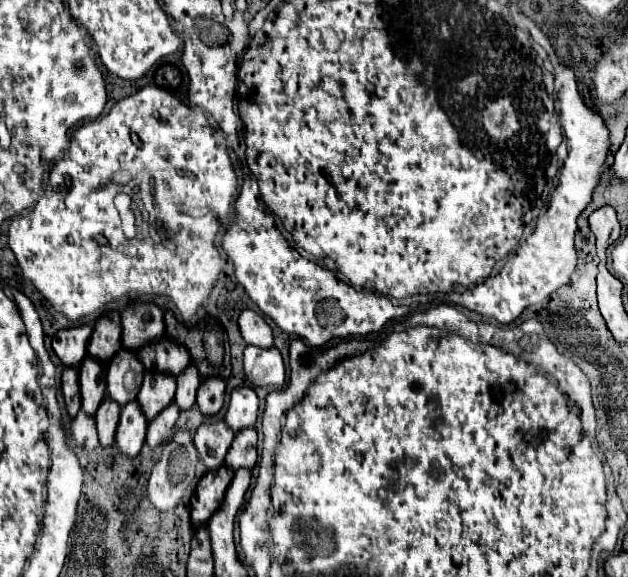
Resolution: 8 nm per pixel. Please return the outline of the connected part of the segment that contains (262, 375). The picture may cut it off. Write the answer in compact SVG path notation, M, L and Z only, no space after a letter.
M255 345L245 347L245 375L251 385L281 387L285 383L285 365L281 353L275 347L259 349Z

